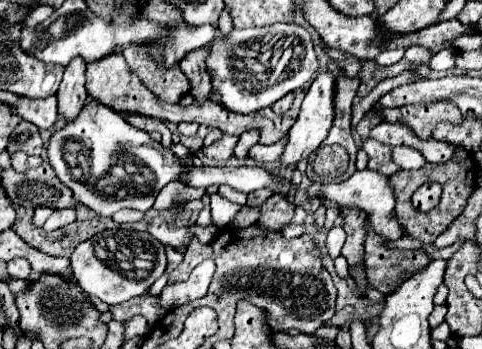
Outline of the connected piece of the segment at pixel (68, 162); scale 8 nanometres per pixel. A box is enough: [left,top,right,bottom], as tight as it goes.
[47,100,295,216]

